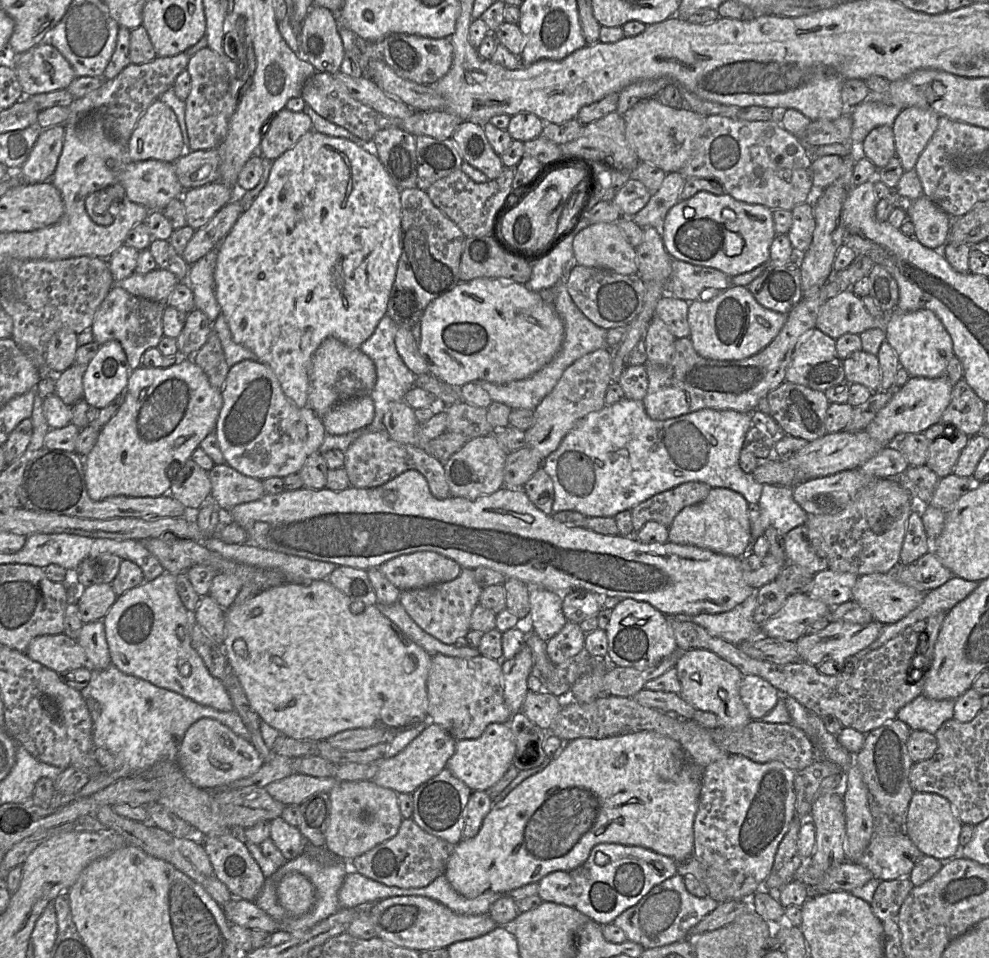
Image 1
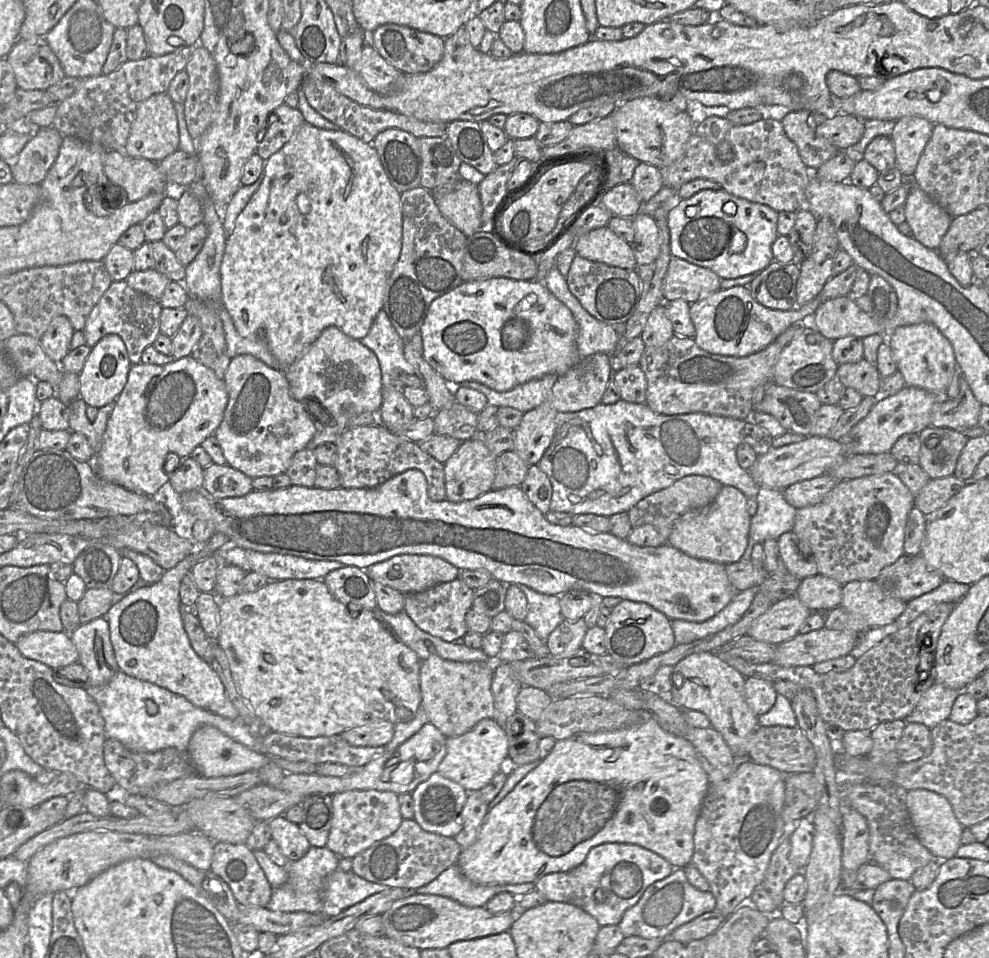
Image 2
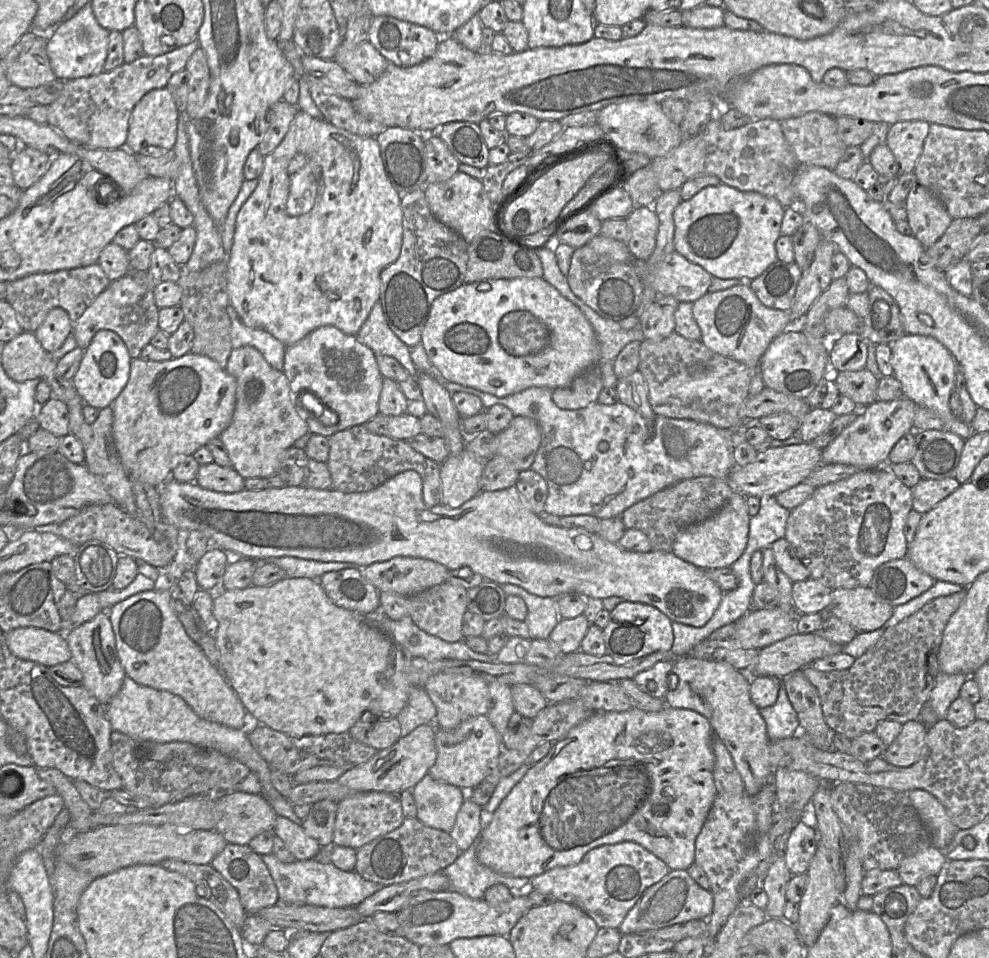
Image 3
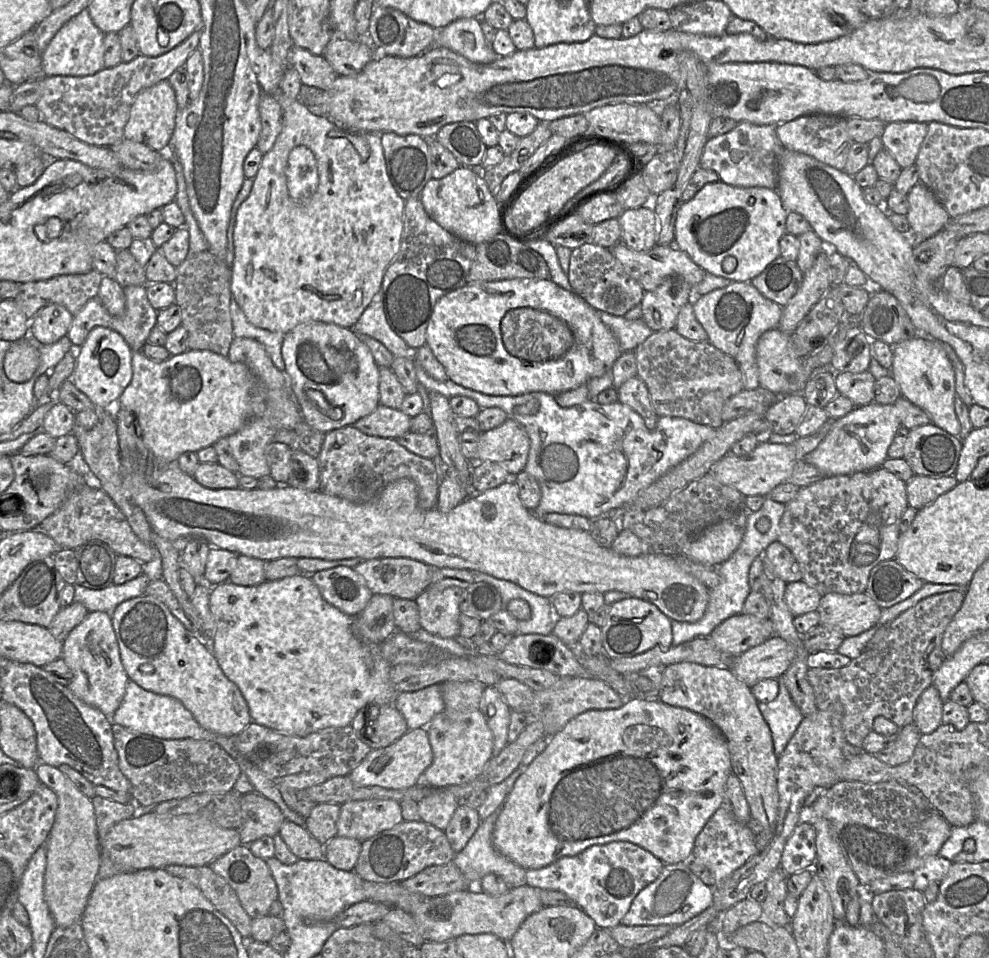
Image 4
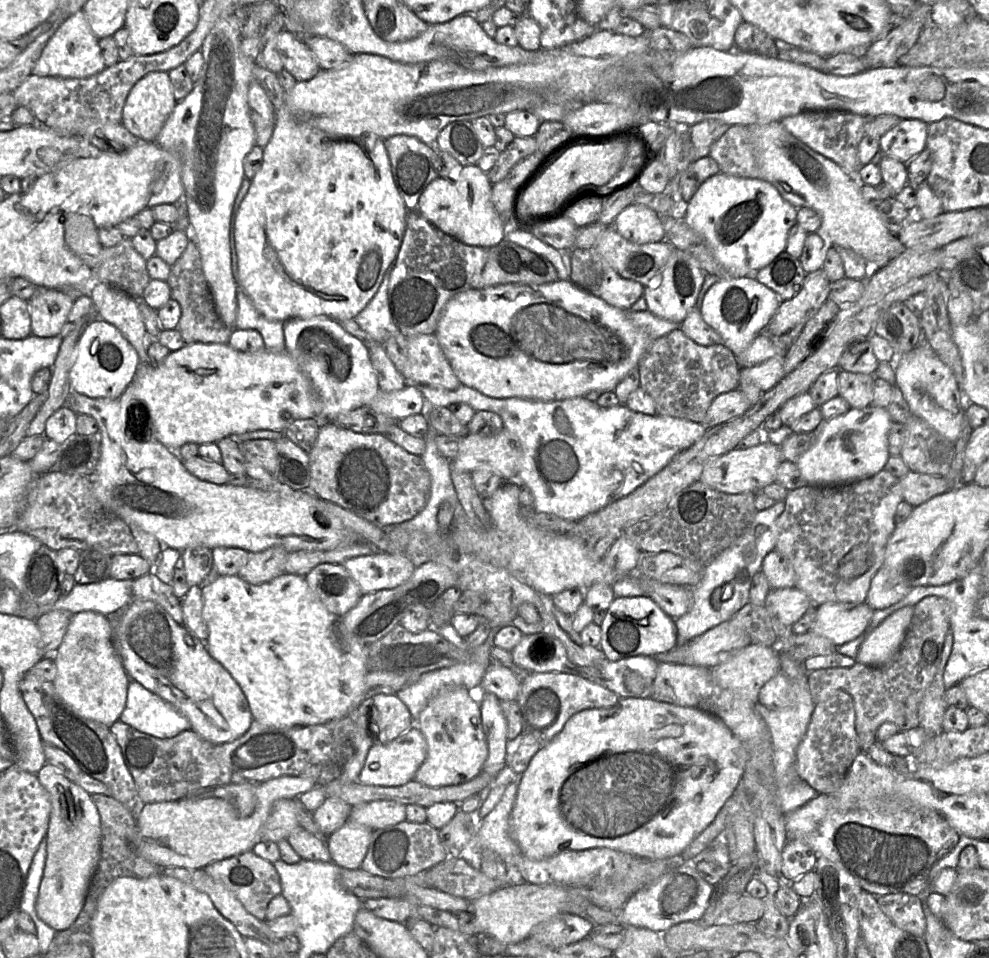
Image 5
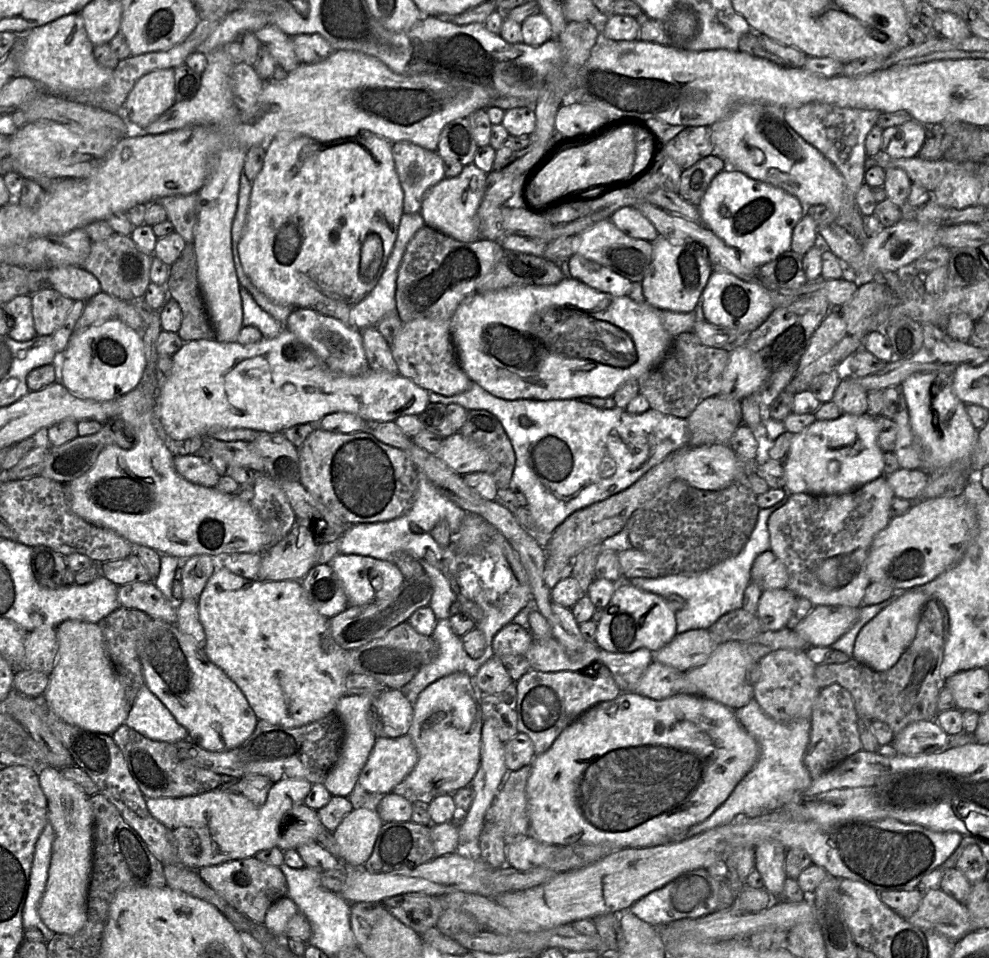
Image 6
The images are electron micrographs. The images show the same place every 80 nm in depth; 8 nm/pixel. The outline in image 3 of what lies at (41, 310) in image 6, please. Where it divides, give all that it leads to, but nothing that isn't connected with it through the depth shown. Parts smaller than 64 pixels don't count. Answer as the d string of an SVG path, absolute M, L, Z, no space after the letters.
M57 307L49 311L43 323L33 334L44 350L53 353L62 346L72 328L73 324L68 313Z

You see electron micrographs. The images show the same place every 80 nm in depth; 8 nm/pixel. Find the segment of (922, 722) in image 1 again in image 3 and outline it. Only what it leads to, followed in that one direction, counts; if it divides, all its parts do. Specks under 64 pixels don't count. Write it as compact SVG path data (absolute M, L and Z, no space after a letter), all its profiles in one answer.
M962 673L937 674L927 702L939 720L945 719L950 704L959 696L960 688L967 678L968 676Z

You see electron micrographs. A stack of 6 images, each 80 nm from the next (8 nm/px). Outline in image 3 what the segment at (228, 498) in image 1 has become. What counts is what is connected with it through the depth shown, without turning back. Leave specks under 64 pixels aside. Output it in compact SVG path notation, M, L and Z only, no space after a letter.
M215 462L200 465L195 482L204 489L223 493L245 489L245 478L233 467L222 467Z

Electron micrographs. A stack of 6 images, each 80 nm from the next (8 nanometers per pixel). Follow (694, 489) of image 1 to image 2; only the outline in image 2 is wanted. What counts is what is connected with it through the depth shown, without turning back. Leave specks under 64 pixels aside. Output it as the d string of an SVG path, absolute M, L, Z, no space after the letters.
M700 475L686 476L672 486L660 490L639 501L628 511L632 528L638 528L645 524L651 524L667 542L674 523L686 512L703 508L718 495L723 485L710 477Z

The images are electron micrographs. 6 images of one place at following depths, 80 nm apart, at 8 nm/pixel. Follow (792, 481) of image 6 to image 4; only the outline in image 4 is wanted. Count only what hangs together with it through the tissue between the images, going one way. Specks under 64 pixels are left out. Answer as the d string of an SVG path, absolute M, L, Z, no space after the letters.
M872 402L854 407L848 414L833 422L826 437L804 460L820 470L825 477L882 467L888 458L888 448L901 425L893 404L880 405Z

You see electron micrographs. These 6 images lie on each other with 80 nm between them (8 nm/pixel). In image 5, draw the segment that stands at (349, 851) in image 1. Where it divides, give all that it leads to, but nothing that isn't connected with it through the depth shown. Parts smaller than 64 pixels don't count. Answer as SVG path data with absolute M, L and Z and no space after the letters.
M377 800L351 808L348 821L378 830L406 820L406 805L392 800Z

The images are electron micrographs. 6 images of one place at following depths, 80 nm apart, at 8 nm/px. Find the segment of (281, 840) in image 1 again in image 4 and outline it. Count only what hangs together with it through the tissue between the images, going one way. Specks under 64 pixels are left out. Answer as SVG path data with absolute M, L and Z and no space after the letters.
M285 820L279 830L290 851L300 860L319 860L324 858L324 845L317 841L305 827Z

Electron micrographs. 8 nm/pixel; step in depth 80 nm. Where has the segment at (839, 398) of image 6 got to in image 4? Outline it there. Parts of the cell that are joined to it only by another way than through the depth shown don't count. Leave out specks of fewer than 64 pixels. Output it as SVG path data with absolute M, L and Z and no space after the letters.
M869 370L859 373L835 373L838 394L850 399L855 407L874 402L875 380Z

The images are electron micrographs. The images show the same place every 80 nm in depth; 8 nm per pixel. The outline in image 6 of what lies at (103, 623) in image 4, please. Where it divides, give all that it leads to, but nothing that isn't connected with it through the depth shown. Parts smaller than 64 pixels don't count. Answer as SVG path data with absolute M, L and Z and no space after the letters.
M67 620L56 628L58 657L42 694L50 712L64 722L85 730L113 734L125 724L130 705L117 677L98 623Z

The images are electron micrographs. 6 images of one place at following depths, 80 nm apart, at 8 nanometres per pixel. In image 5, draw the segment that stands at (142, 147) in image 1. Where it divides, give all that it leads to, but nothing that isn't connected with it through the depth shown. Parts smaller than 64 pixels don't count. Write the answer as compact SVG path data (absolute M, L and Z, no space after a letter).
M169 72L148 73L131 89L123 108L122 124L139 140L154 142L176 104Z

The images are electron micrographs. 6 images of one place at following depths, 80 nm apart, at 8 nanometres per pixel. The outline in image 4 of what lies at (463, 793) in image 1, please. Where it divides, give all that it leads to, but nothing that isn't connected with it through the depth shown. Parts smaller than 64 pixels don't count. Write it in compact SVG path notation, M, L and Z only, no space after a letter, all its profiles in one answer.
M445 787L433 788L417 803L420 820L444 831L461 801Z

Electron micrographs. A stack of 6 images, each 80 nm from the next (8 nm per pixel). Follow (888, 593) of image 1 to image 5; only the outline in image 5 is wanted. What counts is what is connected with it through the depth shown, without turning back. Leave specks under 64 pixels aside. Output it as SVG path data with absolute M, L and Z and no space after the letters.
M825 602L816 607L811 630L841 645L858 637L866 629L873 612L866 602Z

